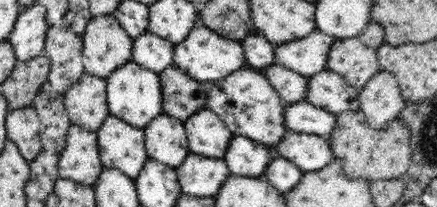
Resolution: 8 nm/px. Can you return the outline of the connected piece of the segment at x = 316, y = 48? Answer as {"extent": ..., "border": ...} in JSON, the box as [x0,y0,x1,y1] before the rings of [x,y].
{"extent":[275,29,335,79],"border":[[[317,29],[305,38],[276,45],[275,64],[294,70],[310,79],[327,69],[329,53],[335,40],[335,37]]]}

